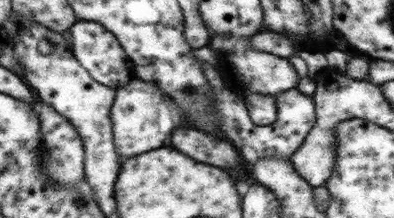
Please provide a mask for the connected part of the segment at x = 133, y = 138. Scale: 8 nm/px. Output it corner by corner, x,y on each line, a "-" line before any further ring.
137,78
115,90
110,119
112,120
114,146
123,159
132,157
132,155
140,155
150,149
164,147
164,141
170,139
172,132
185,124
182,108
178,108
170,96
162,94
154,82

